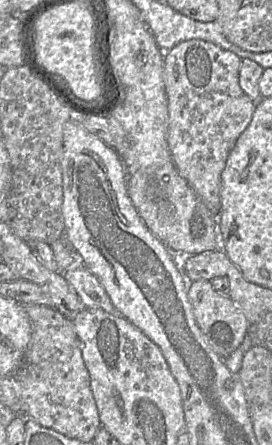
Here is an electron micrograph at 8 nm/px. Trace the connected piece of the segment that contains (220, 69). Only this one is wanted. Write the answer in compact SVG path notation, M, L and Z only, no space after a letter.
M200 39L180 42L164 58L167 96L167 143L178 173L206 207L218 217L221 176L229 153L251 122L256 102L239 86L241 58Z

